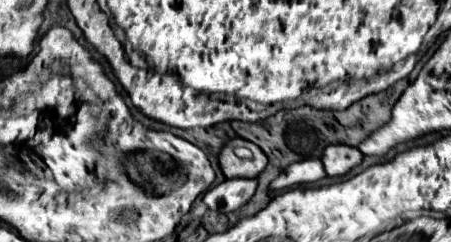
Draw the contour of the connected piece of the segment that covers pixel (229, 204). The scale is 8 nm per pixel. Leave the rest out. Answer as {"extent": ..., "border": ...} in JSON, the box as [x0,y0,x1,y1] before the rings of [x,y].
{"extent":[203,178,257,212],"border":[[[233,178],[233,180],[225,180],[221,184],[211,186],[203,196],[203,204],[209,210],[217,210],[217,212],[233,212],[239,206],[243,206],[255,192],[257,182],[255,180],[241,180],[241,178]]]}

